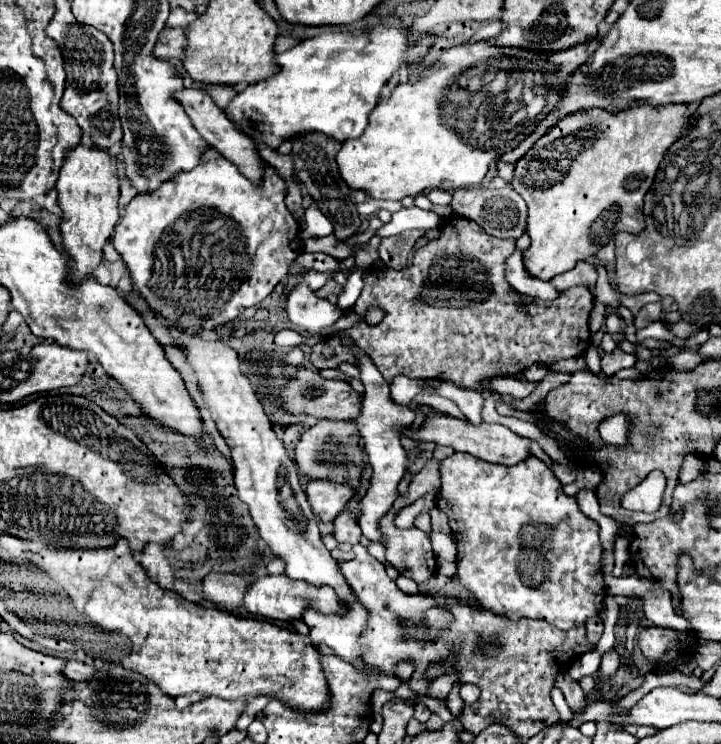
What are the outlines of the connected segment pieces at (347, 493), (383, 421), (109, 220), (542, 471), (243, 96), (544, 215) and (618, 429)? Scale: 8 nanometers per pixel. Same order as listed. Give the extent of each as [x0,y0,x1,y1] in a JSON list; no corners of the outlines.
[[306,480,358,522],[356,356,416,540],[56,144,118,284],[436,452,604,630],[224,26,434,150],[512,104,688,280],[598,414,630,446]]

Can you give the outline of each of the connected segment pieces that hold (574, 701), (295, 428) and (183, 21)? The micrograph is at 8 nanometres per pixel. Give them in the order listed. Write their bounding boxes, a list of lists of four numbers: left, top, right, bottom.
[[556,672,587,713],[282,425,301,456],[166,8,198,28]]

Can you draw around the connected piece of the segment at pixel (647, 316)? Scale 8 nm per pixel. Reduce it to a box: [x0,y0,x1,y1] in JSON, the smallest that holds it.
[634,302,664,328]

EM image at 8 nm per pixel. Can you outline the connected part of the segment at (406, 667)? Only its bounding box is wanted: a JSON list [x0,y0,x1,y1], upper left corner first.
[394,662,414,682]

